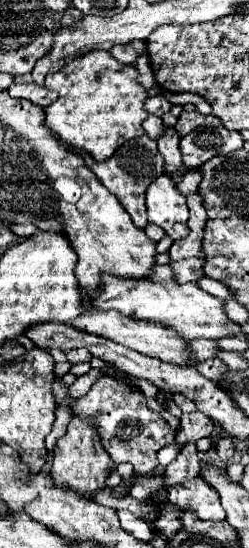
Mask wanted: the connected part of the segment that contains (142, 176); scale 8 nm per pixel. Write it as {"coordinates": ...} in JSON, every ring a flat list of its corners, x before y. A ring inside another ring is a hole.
{"coordinates":[[142,135,138,139,130,139,126,141,126,145,122,145,118,149,118,153,114,153,114,157,106,159,106,161,94,161,94,157,90,157,88,153,82,153,82,149,74,149,72,145,66,145,60,141,62,147,78,153,80,157,84,157,86,165,90,167,90,171,100,179,100,183,122,203,122,207,128,211,128,215,132,217,134,225,138,227,146,227,146,205,144,205,144,193,148,189,148,185,160,177,164,173,162,165,162,155,156,149,156,141,152,141,148,135]]}

